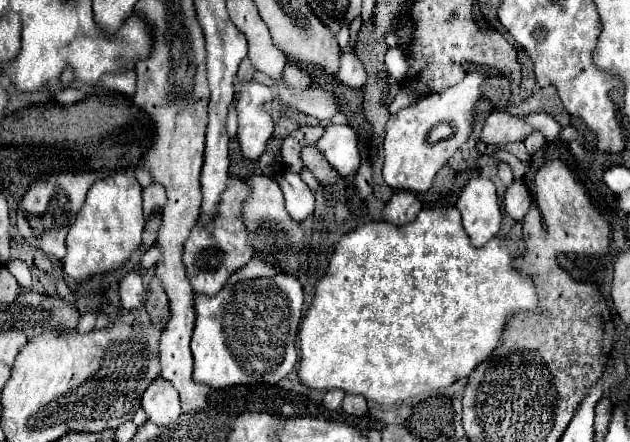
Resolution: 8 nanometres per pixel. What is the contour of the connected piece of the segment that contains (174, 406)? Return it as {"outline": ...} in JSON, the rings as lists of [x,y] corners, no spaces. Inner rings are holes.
{"outline":[[[156,378],[142,396],[142,408],[150,422],[158,426],[170,426],[180,416],[180,398],[174,386],[162,378]]]}

